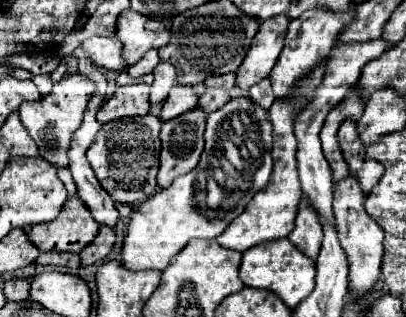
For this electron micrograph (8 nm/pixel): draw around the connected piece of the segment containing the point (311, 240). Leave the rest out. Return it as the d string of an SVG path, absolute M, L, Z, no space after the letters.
M301 200L299 214L297 214L297 220L295 220L295 228L287 238L305 256L309 256L311 260L317 260L321 240L323 240L323 230L321 230L321 224L317 220L317 214L307 206L307 200Z

